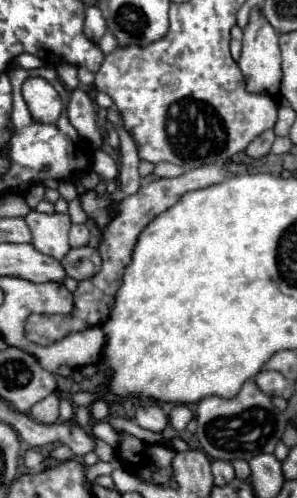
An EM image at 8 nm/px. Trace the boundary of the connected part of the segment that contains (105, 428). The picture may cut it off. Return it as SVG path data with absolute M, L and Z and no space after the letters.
M100 420L94 424L92 428L92 436L98 438L98 440L104 440L106 444L110 444L112 448L116 448L120 444L120 432L116 432L108 422Z

